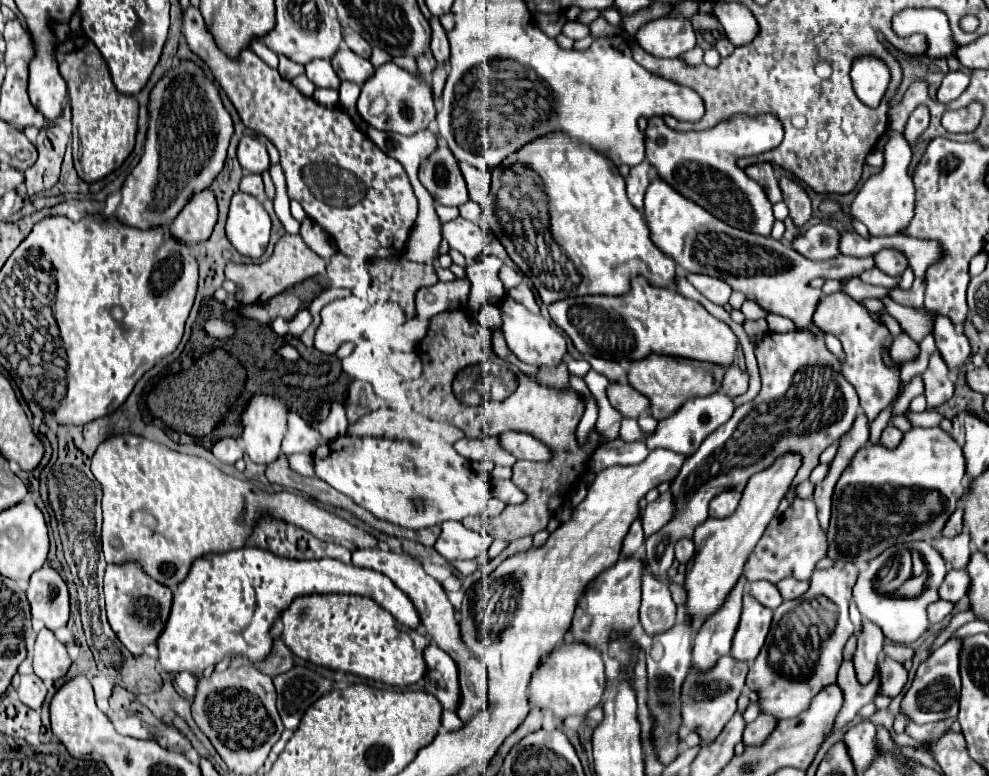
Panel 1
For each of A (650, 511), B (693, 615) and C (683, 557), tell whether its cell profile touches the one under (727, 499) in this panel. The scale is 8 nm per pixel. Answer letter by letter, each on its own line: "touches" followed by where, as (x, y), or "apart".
A: apart
B: touches (730, 514)
C: apart

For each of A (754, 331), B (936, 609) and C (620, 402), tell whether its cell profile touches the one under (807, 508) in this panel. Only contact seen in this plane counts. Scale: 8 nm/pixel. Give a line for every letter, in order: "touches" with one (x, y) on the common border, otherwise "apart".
A: apart
B: apart
C: apart

